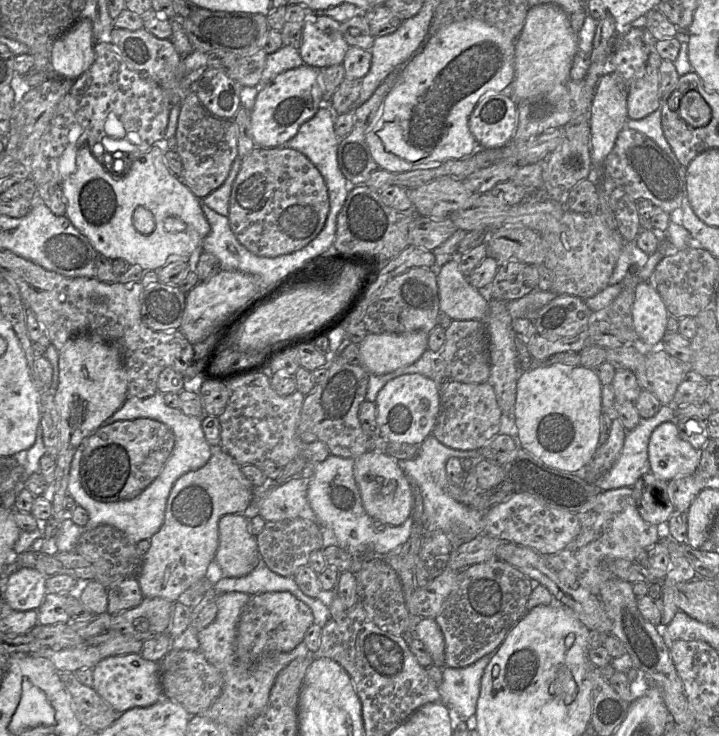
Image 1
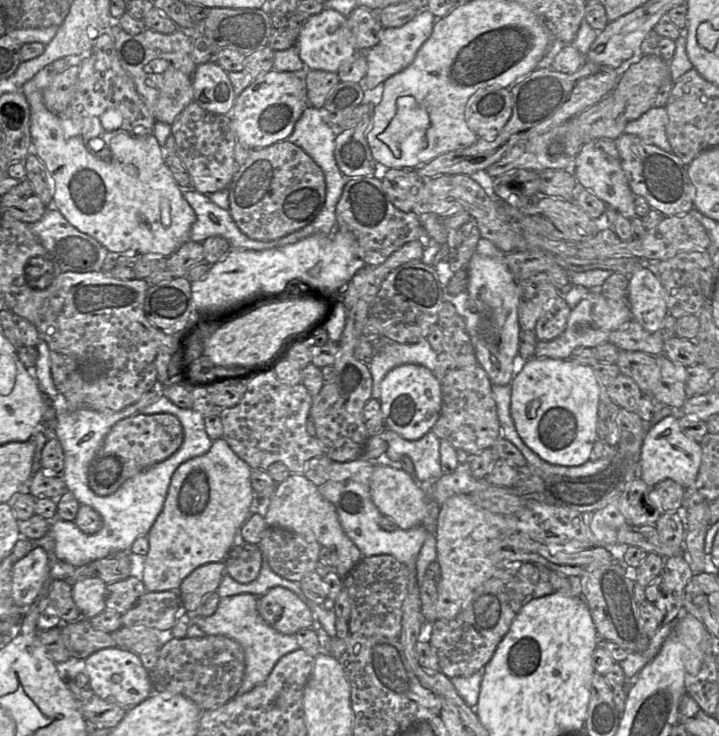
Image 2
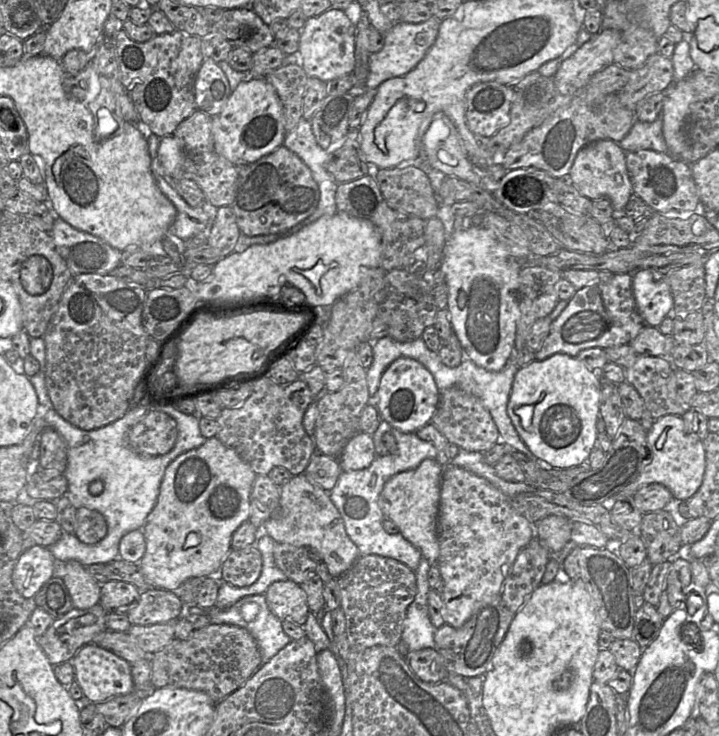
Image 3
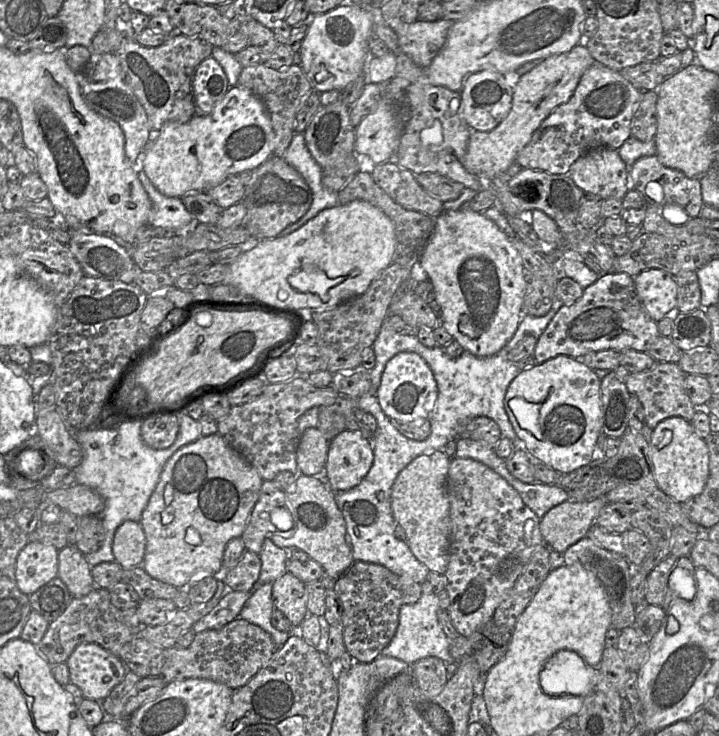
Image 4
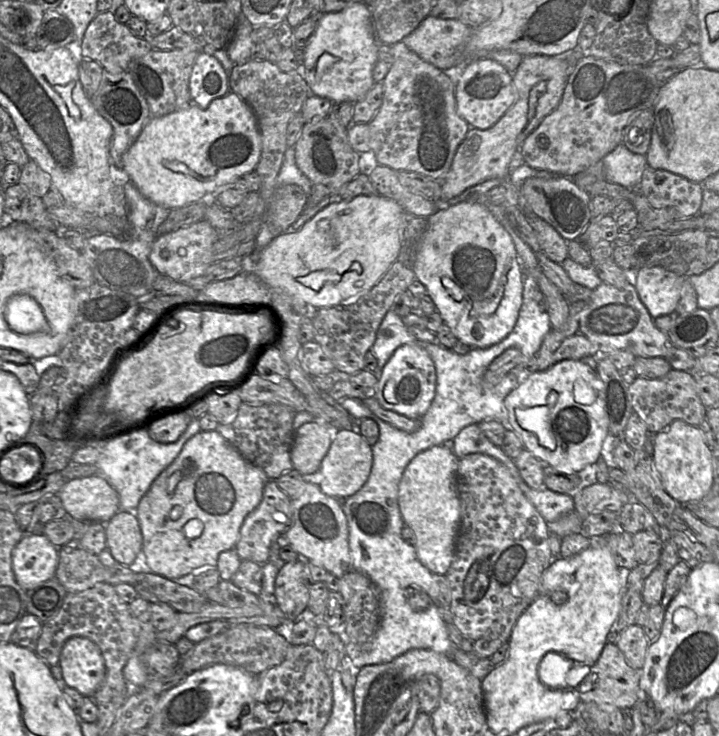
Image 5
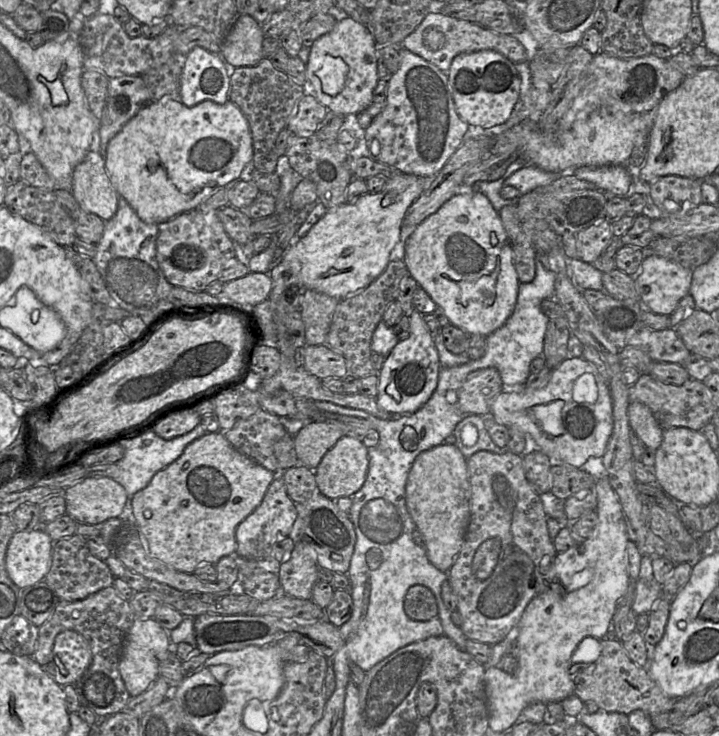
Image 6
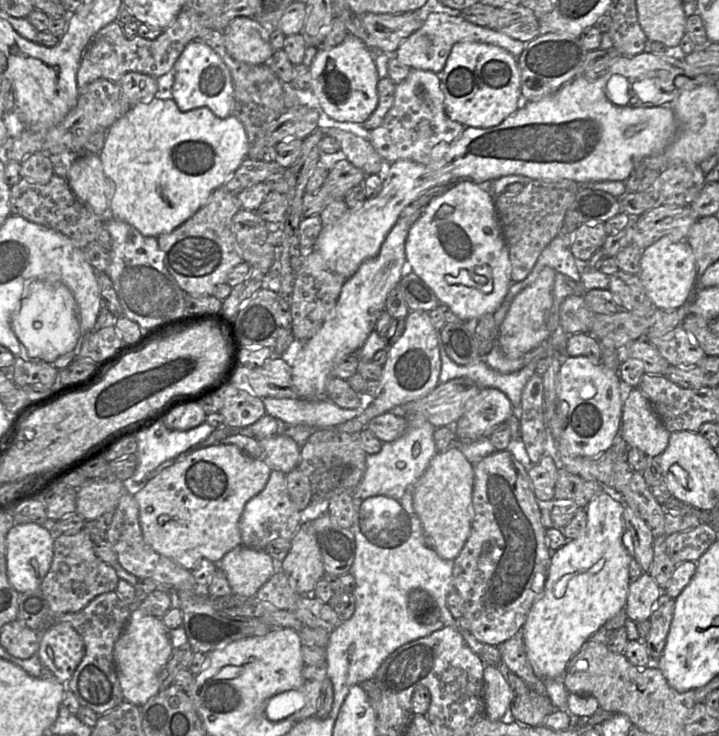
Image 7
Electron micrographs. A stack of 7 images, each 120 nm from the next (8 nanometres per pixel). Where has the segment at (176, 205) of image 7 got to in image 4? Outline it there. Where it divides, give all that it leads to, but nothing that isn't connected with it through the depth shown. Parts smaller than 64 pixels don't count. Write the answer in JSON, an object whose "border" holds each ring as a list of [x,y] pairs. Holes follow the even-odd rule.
{"border":[[[237,84],[228,89],[211,113],[196,113],[186,123],[165,123],[157,132],[157,137],[146,145],[143,171],[160,193],[182,198],[188,192],[207,191],[229,176],[256,169],[271,157],[273,138],[271,119],[264,103],[249,89]]]}

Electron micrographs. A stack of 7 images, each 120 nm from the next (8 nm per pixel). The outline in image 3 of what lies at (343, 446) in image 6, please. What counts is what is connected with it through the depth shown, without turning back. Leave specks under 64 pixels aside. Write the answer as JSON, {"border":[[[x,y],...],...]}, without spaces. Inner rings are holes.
{"border":[[[360,432],[349,440],[338,461],[342,471],[361,470],[369,467],[375,456],[372,436]]]}

